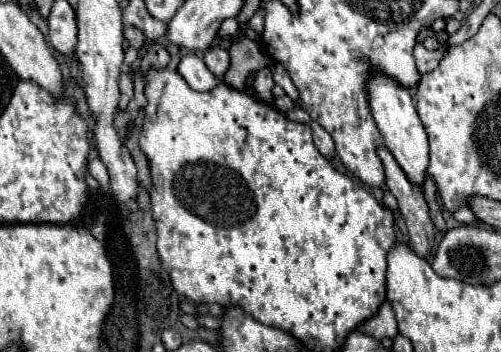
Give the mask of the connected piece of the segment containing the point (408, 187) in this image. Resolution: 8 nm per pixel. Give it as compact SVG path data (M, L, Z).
M378 148L378 156L386 170L386 188L396 196L402 218L408 226L410 250L424 260L432 254L434 246L434 224L428 214L428 204L420 188L410 184L404 170L398 166L388 148Z

